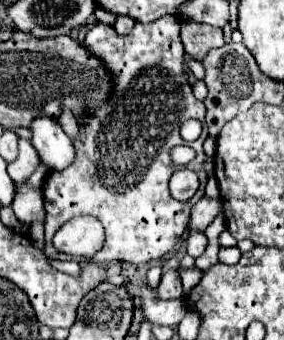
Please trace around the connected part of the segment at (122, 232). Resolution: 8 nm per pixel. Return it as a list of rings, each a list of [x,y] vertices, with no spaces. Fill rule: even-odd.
[[[163,16],[155,22],[135,22],[131,34],[119,36],[113,26],[97,22],[85,36],[85,46],[107,62],[115,78],[115,94],[111,100],[93,112],[75,140],[77,158],[61,172],[51,172],[43,186],[45,198],[45,248],[53,260],[71,260],[59,254],[51,238],[75,216],[95,216],[105,228],[105,244],[101,248],[101,264],[111,260],[129,260],[143,264],[167,254],[189,224],[191,206],[203,198],[207,174],[203,170],[203,142],[207,132],[195,142],[185,142],[179,136],[179,126],[195,118],[203,122],[205,106],[193,96],[189,74],[183,64],[185,54],[180,39],[180,21],[175,16]],[[177,144],[191,146],[197,156],[187,166],[175,166],[169,150]],[[189,168],[199,176],[199,190],[191,200],[179,202],[169,192],[169,178],[175,170]]]

